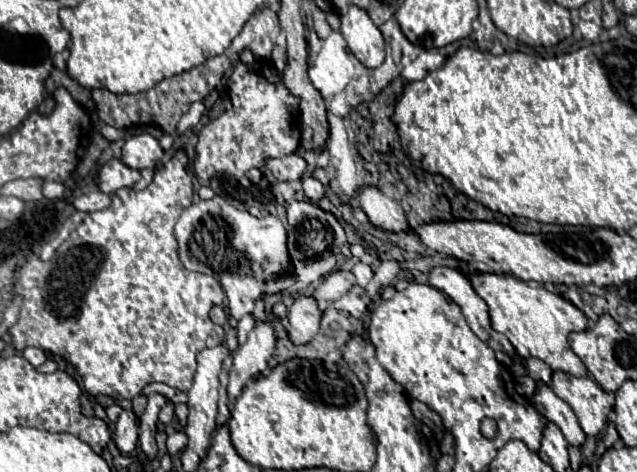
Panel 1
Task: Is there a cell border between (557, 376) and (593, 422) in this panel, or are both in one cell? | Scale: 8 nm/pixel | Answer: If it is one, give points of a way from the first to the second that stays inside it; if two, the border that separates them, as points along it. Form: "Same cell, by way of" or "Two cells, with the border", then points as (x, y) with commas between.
Same cell, by way of (571, 400)

